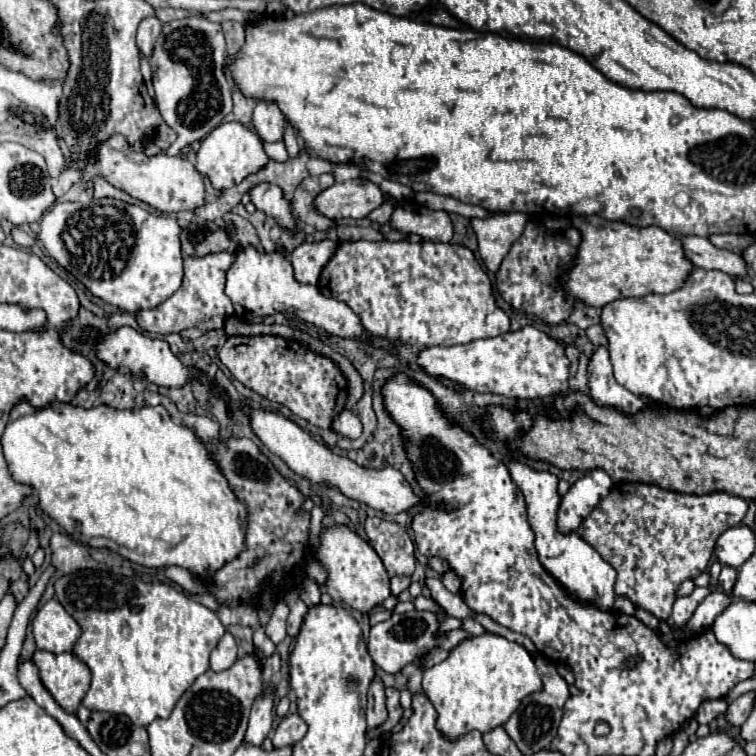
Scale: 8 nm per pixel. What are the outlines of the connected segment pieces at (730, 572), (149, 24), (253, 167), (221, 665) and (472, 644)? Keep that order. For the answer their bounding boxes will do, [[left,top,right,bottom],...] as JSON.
[[718,565,738,593],[136,17,162,57],[196,123,268,189],[210,631,236,671],[422,631,542,739]]

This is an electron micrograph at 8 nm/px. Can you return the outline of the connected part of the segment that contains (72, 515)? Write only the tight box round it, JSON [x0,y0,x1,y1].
[2,399,248,579]

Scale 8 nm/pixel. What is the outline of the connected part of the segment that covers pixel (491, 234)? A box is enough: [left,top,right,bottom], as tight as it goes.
[472,213,526,271]

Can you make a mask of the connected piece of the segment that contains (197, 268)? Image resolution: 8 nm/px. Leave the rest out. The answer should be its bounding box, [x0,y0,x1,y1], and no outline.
[136,251,236,333]

